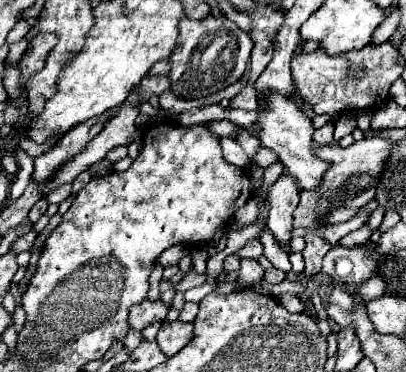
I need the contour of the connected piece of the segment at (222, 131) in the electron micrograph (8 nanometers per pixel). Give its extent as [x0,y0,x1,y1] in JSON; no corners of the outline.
[205,120,235,138]

